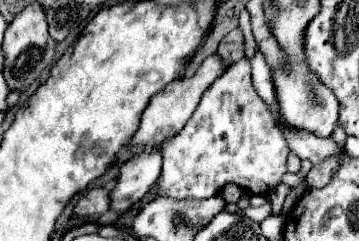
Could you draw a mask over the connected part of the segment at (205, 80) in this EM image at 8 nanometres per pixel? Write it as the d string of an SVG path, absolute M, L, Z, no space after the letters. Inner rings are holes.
M213 54L209 58L203 60L201 68L191 76L191 78L177 78L173 80L171 84L167 84L167 88L163 88L159 94L155 94L147 106L147 110L143 112L143 118L141 118L141 126L137 130L137 134L133 136L133 140L129 142L129 146L135 146L135 144L145 144L145 146L159 146L161 140L177 134L185 122L191 118L193 110L197 108L203 92L221 76L225 74L227 66L223 62L223 58L219 54Z

